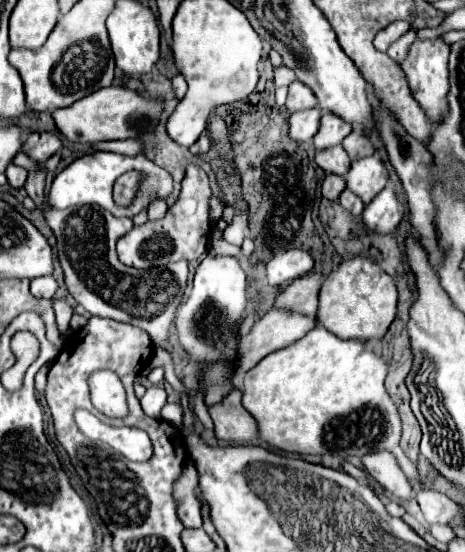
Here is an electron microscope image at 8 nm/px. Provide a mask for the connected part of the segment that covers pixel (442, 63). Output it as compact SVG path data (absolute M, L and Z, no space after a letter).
M440 38L424 42L416 40L402 68L408 74L412 90L416 92L416 100L420 100L420 106L428 112L428 118L436 122L438 116L444 116L444 112L448 110L448 104L444 104L444 96L448 92L448 44L444 44Z

